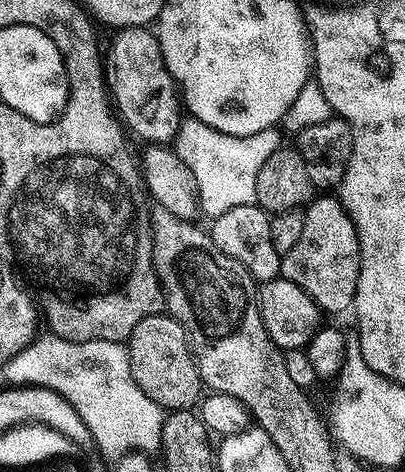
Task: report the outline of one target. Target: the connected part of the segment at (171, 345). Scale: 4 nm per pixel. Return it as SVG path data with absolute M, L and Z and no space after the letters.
M169 313L150 315L133 329L125 346L129 353L131 372L137 385L156 405L168 412L194 408L200 402L199 366L187 338L187 331Z

